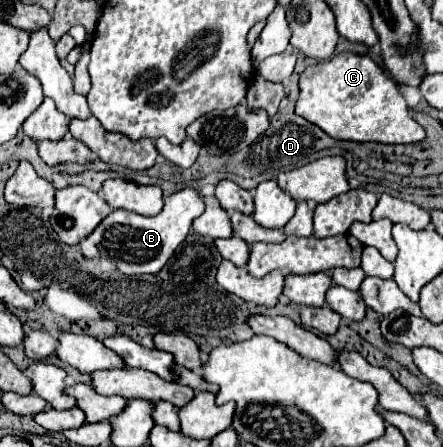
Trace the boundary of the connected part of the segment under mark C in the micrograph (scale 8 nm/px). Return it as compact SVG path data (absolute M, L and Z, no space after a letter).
M340 53L328 61L308 67L300 75L300 97L296 113L318 125L334 139L346 141L376 141L376 143L418 143L426 131L410 117L398 85L368 57Z

